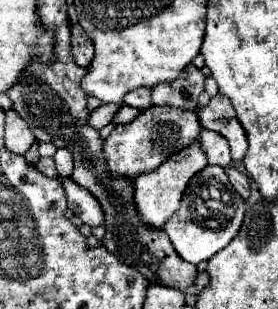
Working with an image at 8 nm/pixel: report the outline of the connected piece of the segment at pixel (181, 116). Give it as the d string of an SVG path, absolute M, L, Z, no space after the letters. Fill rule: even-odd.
M150 106L130 124L118 124L104 140L108 168L114 176L136 178L142 172L156 170L168 156L192 144L200 136L200 122L192 110L172 106Z

